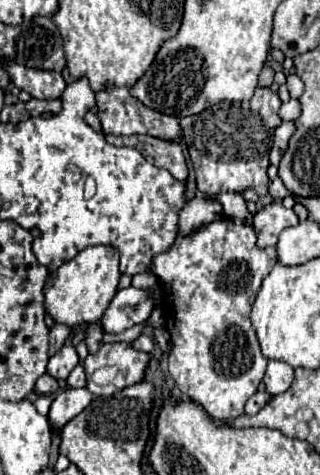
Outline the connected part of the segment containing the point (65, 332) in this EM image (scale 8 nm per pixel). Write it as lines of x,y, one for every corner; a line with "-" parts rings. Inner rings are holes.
54,324
50,328
50,356
56,354
64,346
66,338
70,336
70,332
72,332
72,328
66,326
66,324

